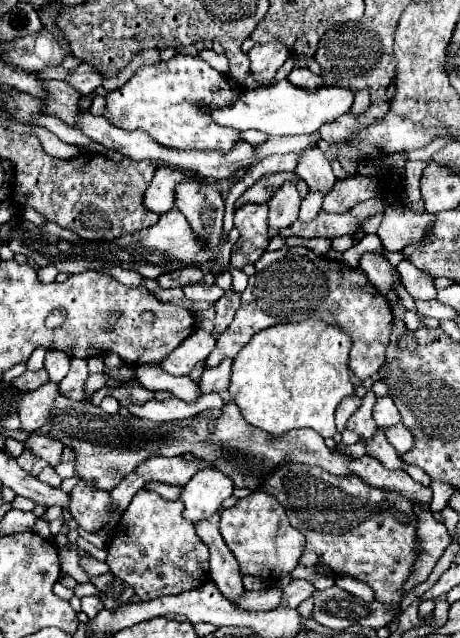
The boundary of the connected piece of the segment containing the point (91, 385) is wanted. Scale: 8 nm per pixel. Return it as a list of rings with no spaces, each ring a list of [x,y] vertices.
[[[90,373],[88,379],[86,379],[86,393],[88,393],[86,401],[90,401],[92,395],[94,395],[94,391],[98,391],[98,389],[102,389],[102,387],[104,387],[104,377]]]

